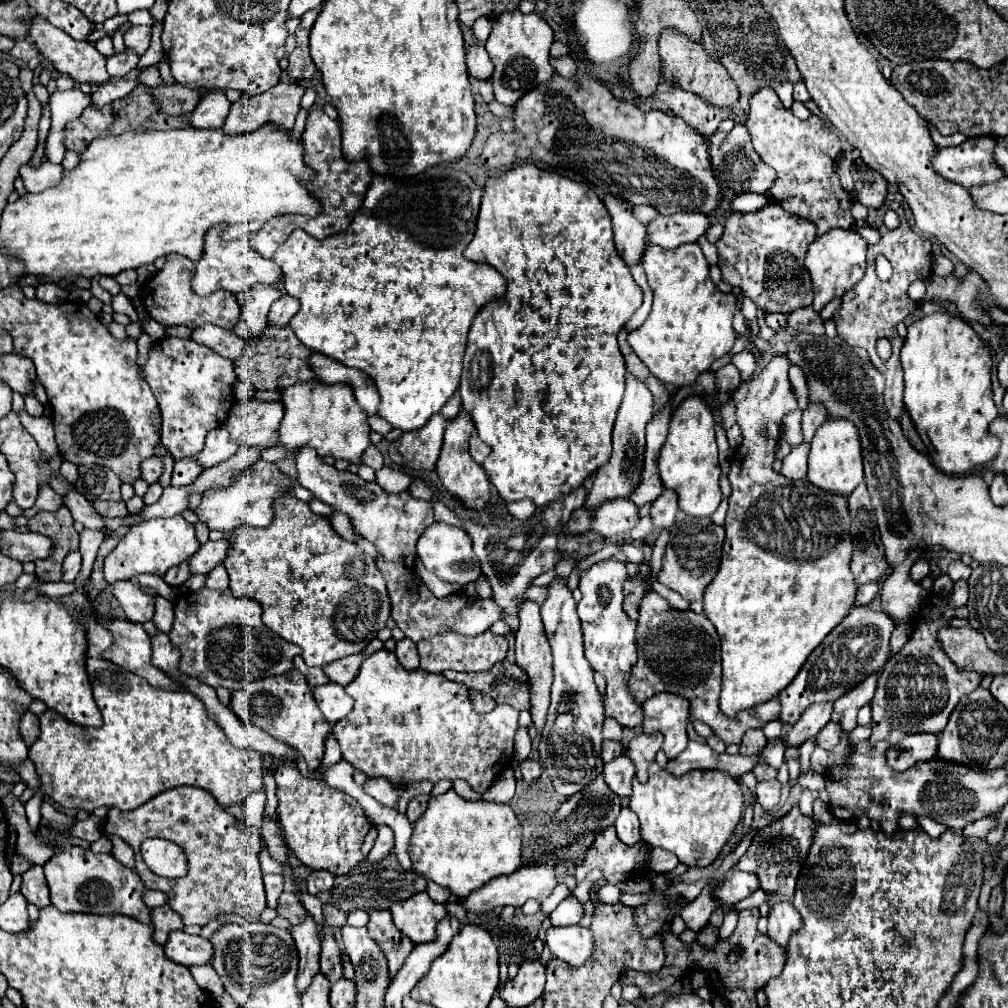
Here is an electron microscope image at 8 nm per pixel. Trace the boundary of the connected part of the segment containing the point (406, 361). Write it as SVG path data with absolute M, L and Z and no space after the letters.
M450 163L428 167L424 173L414 175L414 177L406 177L406 179L392 179L388 175L374 175L374 179L366 191L364 205L354 215L354 219L346 231L340 231L336 235L330 235L330 237L318 241L318 239L310 237L306 231L296 229L290 233L290 237L284 241L284 245L278 247L278 251L274 255L274 261L282 269L282 277L284 277L284 285L286 285L288 295L292 295L300 301L300 311L290 321L290 327L296 333L296 337L308 349L322 353L326 357L332 357L346 367L356 367L356 369L362 369L364 373L368 373L372 377L372 381L376 383L376 389L378 389L380 399L382 399L378 415L384 417L396 429L418 431L420 427L424 427L424 423L428 423L432 413L438 413L442 409L442 405L452 397L452 393L458 389L458 383L460 383L462 359L464 359L464 351L466 351L466 337L468 337L468 329L472 325L474 315L478 313L478 309L484 303L488 303L488 299L504 295L504 287L506 287L504 277L492 265L474 263L462 255L462 251L466 249L466 245L474 237L476 217L478 217L478 207L480 207L480 195L482 195L482 191L470 179L470 175L454 169Z

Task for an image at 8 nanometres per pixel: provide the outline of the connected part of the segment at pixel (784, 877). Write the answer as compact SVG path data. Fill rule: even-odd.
M798 805L792 807L792 811L782 817L778 823L768 825L766 829L760 829L748 847L748 851L738 861L740 871L754 871L762 883L762 889L780 895L784 899L792 899L796 879L800 875L800 869L804 865L804 859L808 855L808 847L812 845L812 831L816 829L816 823L812 817L804 817L798 809Z

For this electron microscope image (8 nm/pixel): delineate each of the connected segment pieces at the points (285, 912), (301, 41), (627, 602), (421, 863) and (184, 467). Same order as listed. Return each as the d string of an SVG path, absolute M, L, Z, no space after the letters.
M284 891L284 893L280 895L276 911L278 911L280 917L288 919L292 925L300 923L300 919L304 919L304 915L306 915L306 909L300 905L298 897L296 897L294 893L288 893L288 891Z
M308 11L302 19L300 19L300 27L298 31L294 33L294 39L296 39L296 47L294 51L288 55L288 75L294 79L294 81L304 81L304 79L312 79L316 75L316 65L310 57L310 49L308 49L308 37L310 37L310 29L314 25L318 17L318 11Z
M640 563L640 571L636 577L630 577L626 583L624 583L624 613L632 619L638 617L638 605L640 605L640 599L644 597L646 591L650 591L650 585L644 583L644 577L648 573L648 565L646 563Z
M454 789L430 797L428 809L412 825L408 855L416 873L448 887L464 899L494 877L512 873L520 867L522 827L510 805L462 799Z
M196 455L176 459L172 471L172 487L186 487L196 481L196 477L204 471L204 467L196 461Z

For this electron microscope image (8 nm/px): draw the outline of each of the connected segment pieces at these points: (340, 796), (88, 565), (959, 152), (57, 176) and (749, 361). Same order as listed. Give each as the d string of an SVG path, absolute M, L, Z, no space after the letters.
M282 761L276 767L278 819L284 829L290 851L312 871L330 871L336 877L346 875L364 861L360 851L366 833L372 829L362 807L344 791L332 789L322 779L304 779L294 761Z
M84 529L80 533L80 553L82 553L82 573L78 575L80 581L86 583L90 571L92 571L92 563L96 559L96 553L98 553L98 547L100 543L104 541L106 533L104 531L98 531L98 529Z
M972 137L958 147L944 147L932 159L936 171L962 187L980 187L994 183L1004 175L994 157L996 139L992 137Z
M48 159L36 171L30 169L28 165L24 165L20 169L20 177L24 179L24 187L26 187L28 193L40 193L40 191L60 183L60 179L62 179L62 165L50 163Z
M742 351L742 353L734 355L734 357L732 357L732 363L740 369L740 375L742 375L744 381L748 381L748 379L752 377L754 369L756 369L756 359L754 359L754 355L748 353L748 351Z

